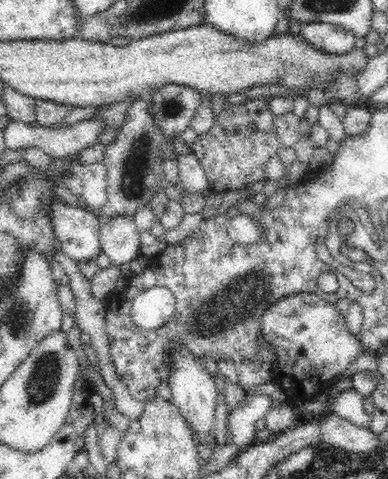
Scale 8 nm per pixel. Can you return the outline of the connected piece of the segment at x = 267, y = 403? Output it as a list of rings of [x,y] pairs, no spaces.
[[[246,396],[239,402],[232,413],[228,413],[226,423],[227,431],[233,434],[234,446],[239,446],[239,450],[244,450],[248,446],[258,442],[256,439],[256,421],[264,419],[269,409],[274,405],[270,396]]]

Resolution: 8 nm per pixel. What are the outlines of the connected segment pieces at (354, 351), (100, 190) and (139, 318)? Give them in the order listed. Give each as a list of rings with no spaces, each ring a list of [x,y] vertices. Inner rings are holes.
[[[296,292],[284,296],[278,302],[274,302],[268,310],[264,310],[260,318],[262,333],[266,341],[275,349],[277,359],[273,363],[275,377],[273,381],[282,389],[286,389],[290,402],[313,401],[320,391],[328,391],[340,374],[365,351],[360,341],[360,332],[356,335],[348,333],[345,316],[346,314],[340,314],[334,302],[328,302],[313,292]]]
[[[104,163],[84,164],[81,182],[82,196],[90,209],[100,209],[107,201],[107,168]]]
[[[152,286],[133,298],[131,319],[136,326],[156,330],[164,326],[176,311],[176,297],[167,288]]]

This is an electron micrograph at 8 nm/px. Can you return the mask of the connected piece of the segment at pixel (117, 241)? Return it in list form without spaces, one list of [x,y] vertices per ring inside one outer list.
[[[133,217],[101,219],[100,228],[101,252],[108,256],[112,265],[125,269],[141,254],[140,232]]]

